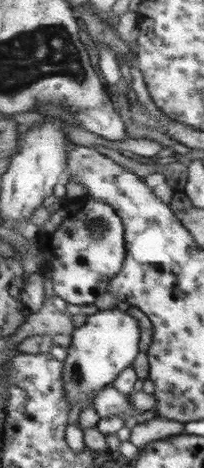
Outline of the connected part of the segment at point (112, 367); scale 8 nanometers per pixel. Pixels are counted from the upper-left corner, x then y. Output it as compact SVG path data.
M121 308L99 310L88 316L86 324L74 332L68 358L64 362L66 389L72 406L77 406L79 402L89 406L95 402L98 390L113 384L124 370L134 366L141 355L141 336L143 330L139 320Z

